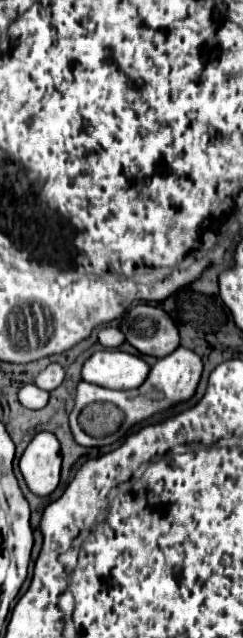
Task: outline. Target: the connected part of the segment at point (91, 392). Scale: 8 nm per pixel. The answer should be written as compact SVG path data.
M178 347L174 353L156 361L146 383L142 383L138 389L112 391L112 389L82 381L78 385L76 403L70 415L70 427L72 427L74 439L84 447L104 447L104 445L116 443L118 439L126 437L130 427L134 427L136 423L150 419L152 415L162 413L166 409L172 409L178 403L190 401L202 377L202 369L204 369L202 359L194 351Z

